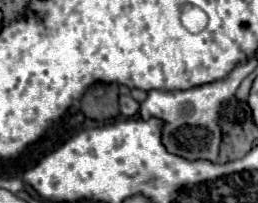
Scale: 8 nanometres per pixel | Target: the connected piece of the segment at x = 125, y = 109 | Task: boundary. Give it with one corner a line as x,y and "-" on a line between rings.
127,95
119,97
119,105
121,105
121,113
125,117
133,117
139,111
139,103
133,97
127,97

